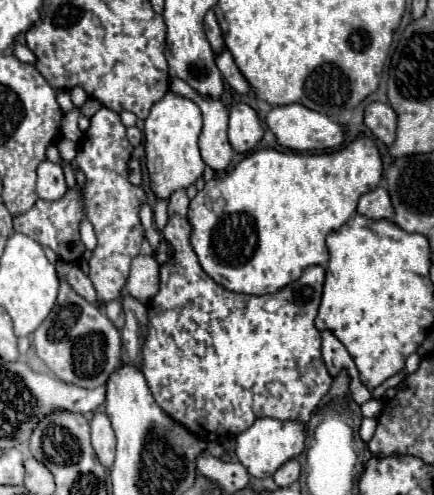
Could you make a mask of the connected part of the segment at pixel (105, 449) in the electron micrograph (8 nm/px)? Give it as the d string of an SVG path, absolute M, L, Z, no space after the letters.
M94 412L94 418L90 420L90 428L92 428L92 448L98 456L98 460L110 468L114 462L114 446L116 446L116 438L114 438L114 430L110 426L110 420L104 412Z

